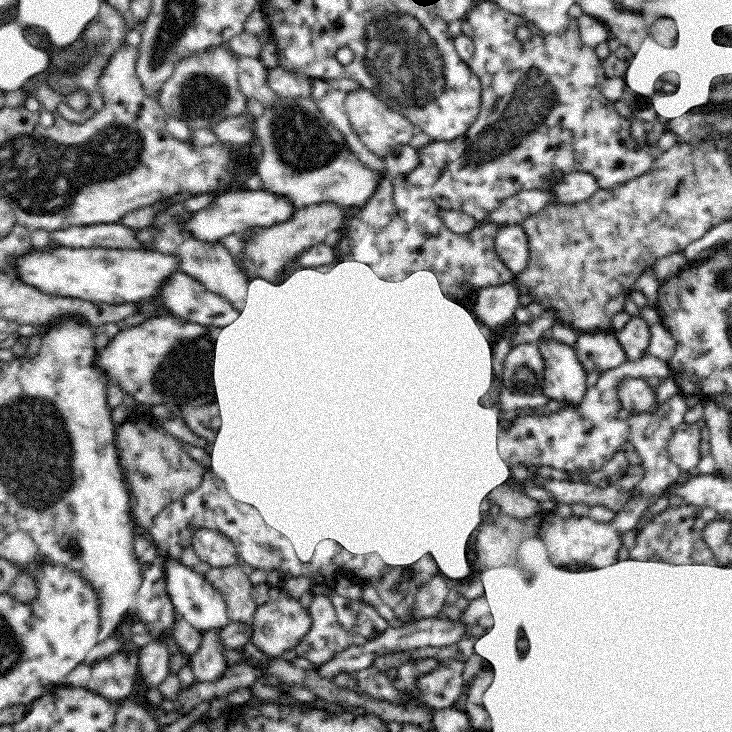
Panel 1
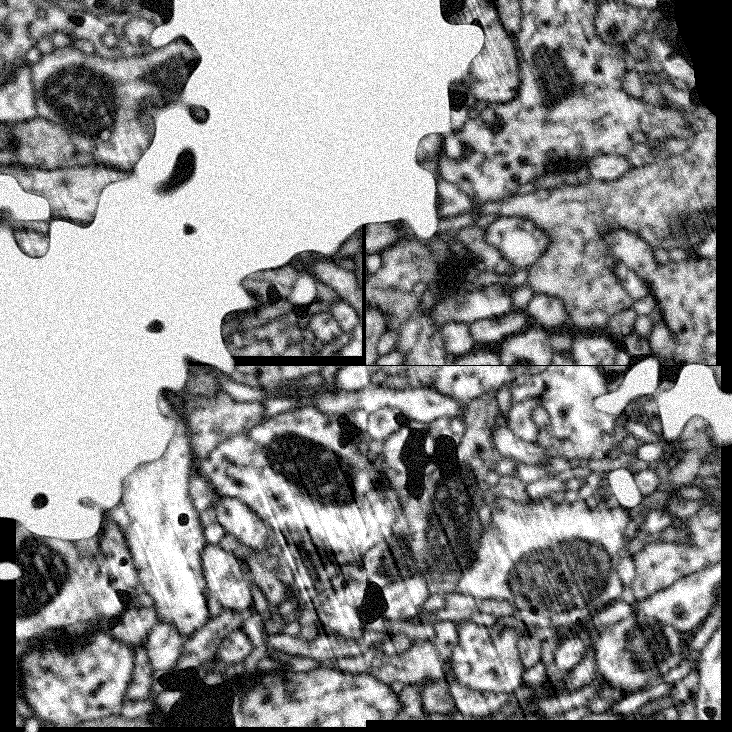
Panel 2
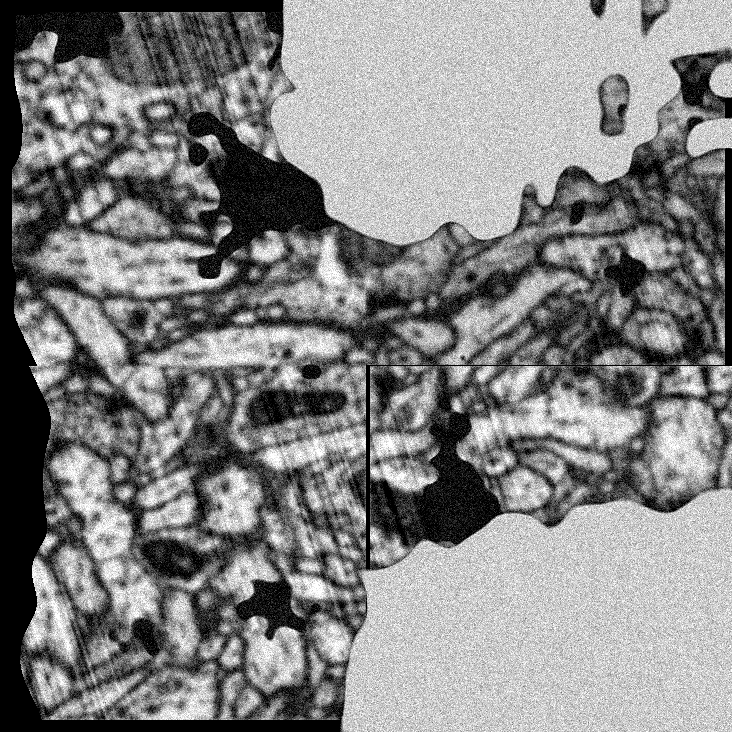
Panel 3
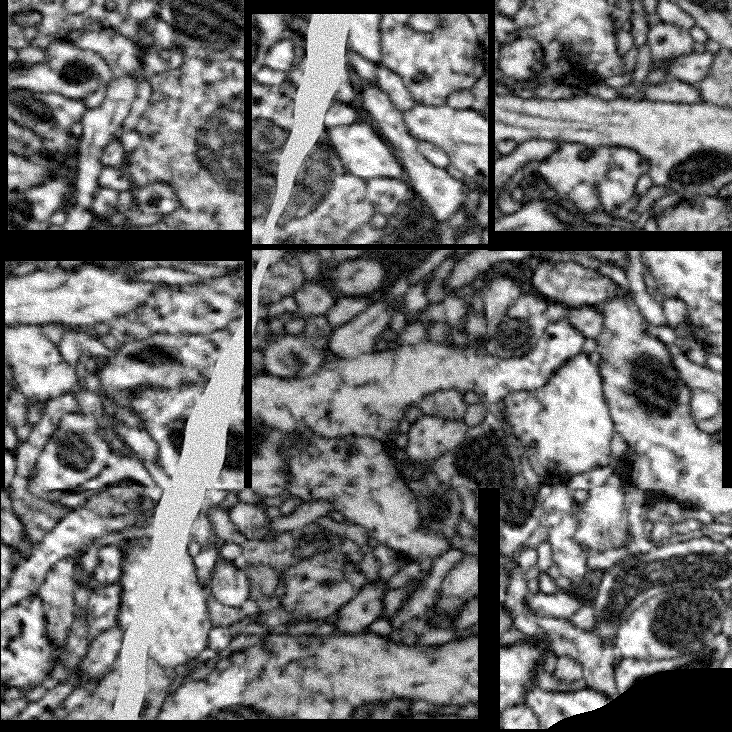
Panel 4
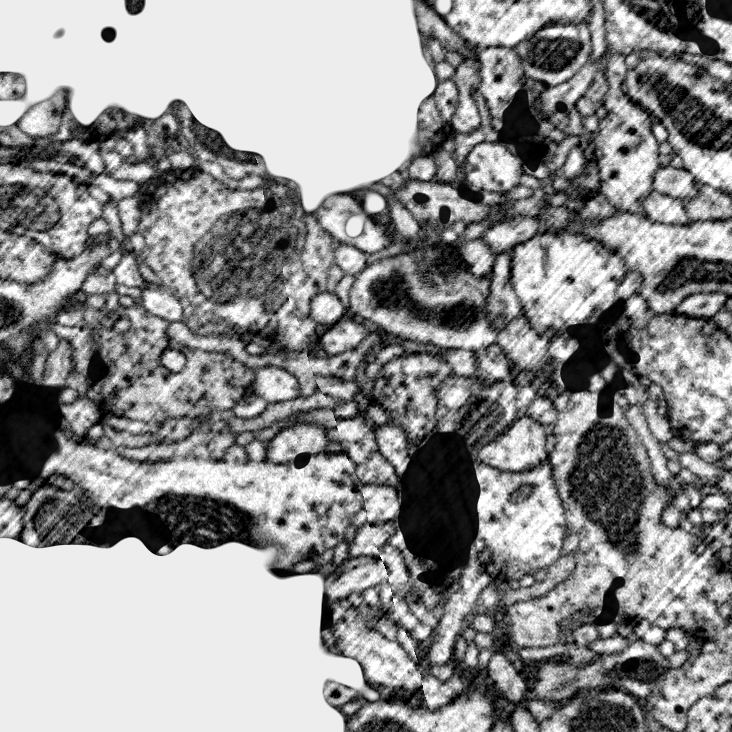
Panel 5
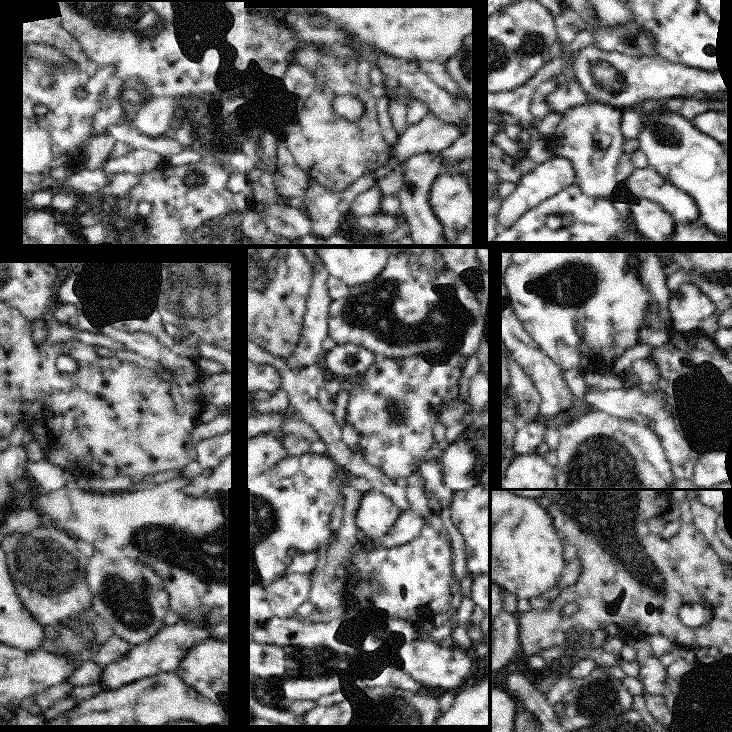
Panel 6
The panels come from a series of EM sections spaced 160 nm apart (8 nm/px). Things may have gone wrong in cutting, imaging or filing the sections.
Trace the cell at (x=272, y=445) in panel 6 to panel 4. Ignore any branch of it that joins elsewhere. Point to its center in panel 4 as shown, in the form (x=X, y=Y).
(x=350, y=340)

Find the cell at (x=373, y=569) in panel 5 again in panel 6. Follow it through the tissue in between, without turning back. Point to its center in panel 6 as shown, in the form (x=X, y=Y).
(x=410, y=525)

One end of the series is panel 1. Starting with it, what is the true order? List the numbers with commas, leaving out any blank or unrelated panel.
1, 2, 3, 4, 5, 6

